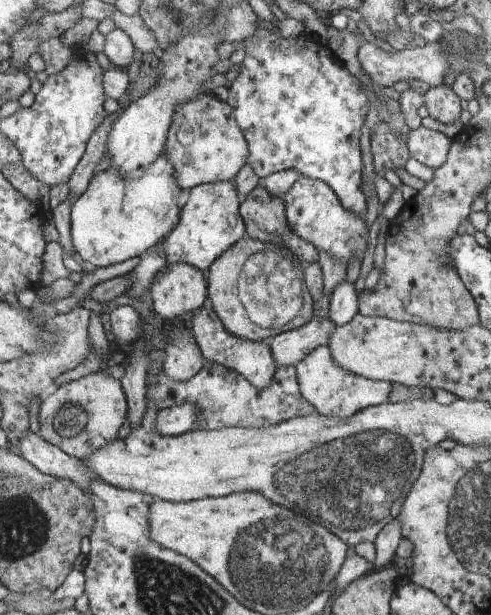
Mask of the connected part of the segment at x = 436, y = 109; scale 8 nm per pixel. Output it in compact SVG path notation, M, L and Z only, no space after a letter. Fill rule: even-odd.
M443 83L436 87L429 87L423 97L428 116L433 120L442 124L452 124L460 116L459 98Z

